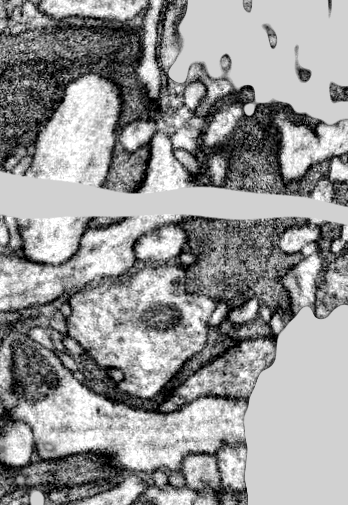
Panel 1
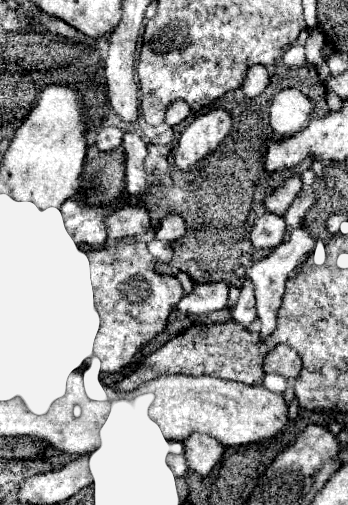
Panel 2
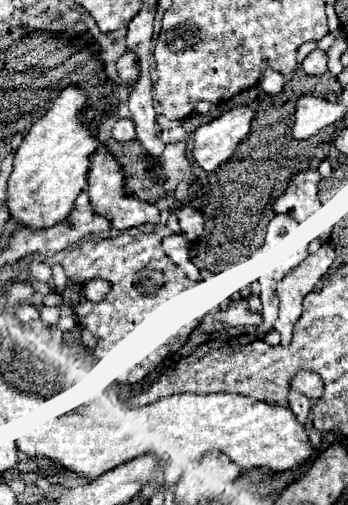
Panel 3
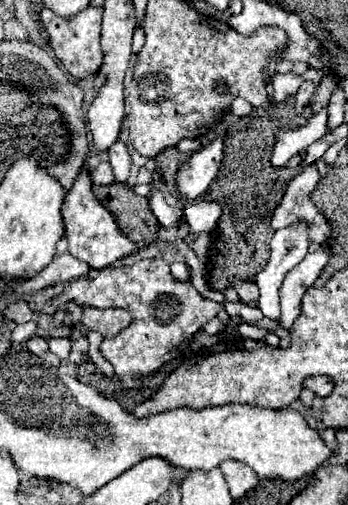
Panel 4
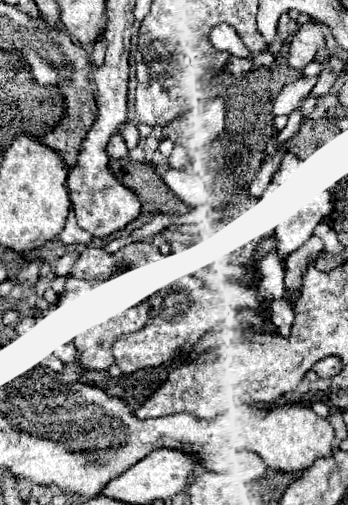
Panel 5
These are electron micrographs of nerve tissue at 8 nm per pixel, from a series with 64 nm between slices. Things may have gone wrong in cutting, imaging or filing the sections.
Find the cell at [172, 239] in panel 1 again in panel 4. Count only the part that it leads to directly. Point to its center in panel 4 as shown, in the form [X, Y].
[91, 234]

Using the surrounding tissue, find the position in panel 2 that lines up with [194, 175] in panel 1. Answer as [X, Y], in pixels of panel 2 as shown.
[164, 186]

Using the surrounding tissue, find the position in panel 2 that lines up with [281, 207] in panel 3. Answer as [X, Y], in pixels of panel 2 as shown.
[265, 205]

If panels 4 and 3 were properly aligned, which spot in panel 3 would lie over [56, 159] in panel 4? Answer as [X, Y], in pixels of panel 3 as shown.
[79, 113]

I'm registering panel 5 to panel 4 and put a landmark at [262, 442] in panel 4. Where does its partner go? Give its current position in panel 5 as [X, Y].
[264, 426]

